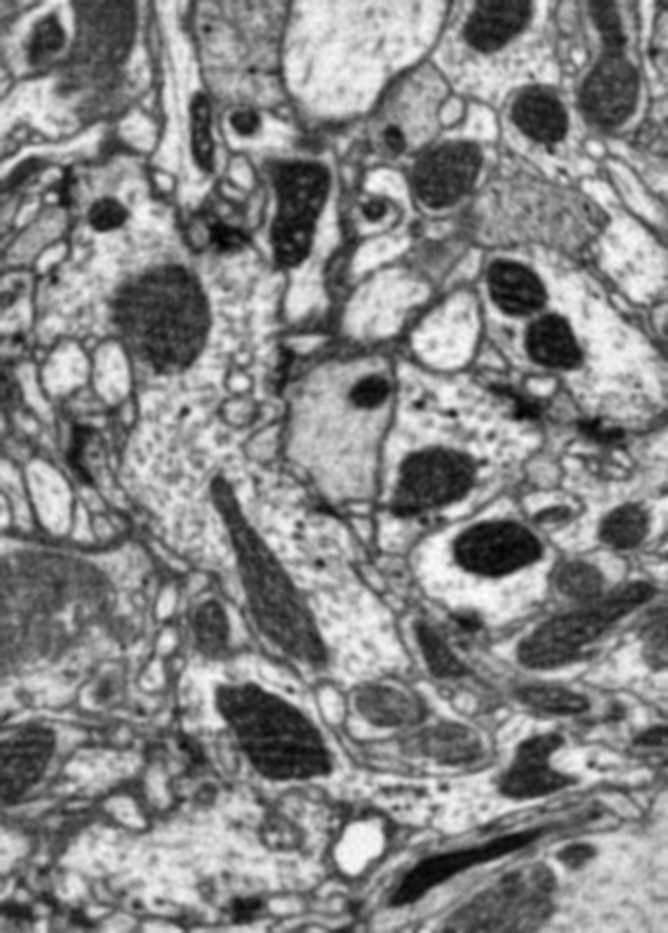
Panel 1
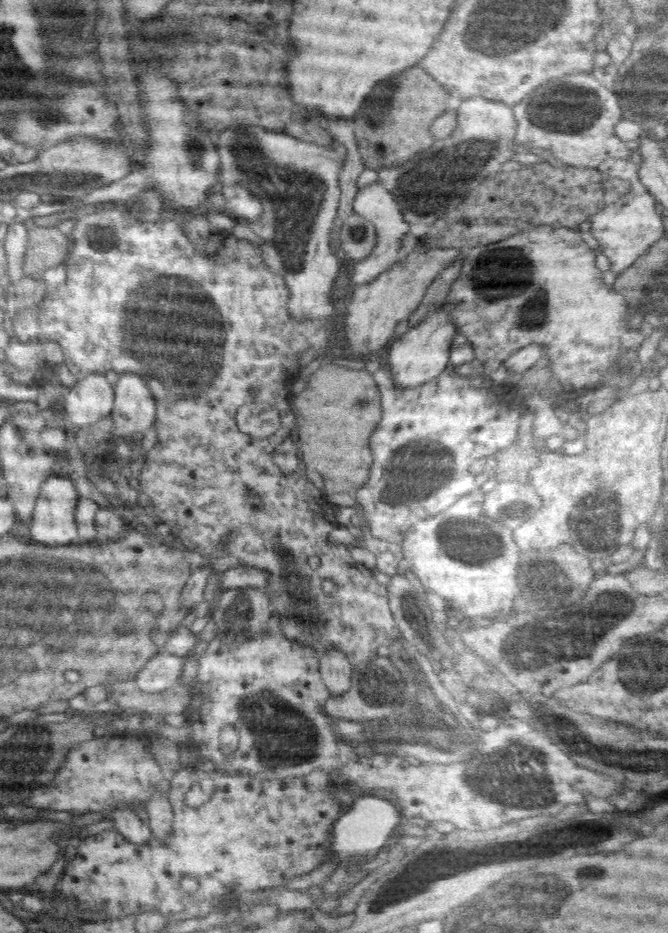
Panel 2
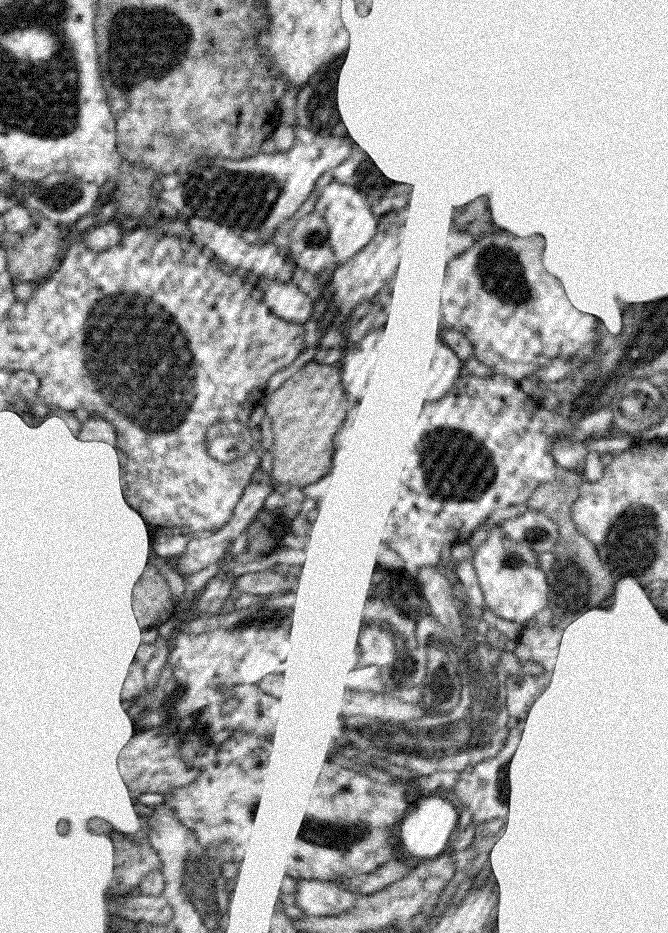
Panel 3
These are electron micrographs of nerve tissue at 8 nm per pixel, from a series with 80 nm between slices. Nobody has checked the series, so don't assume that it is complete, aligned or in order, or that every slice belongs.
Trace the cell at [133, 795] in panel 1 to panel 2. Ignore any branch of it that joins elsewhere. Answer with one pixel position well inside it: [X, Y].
[126, 821]

